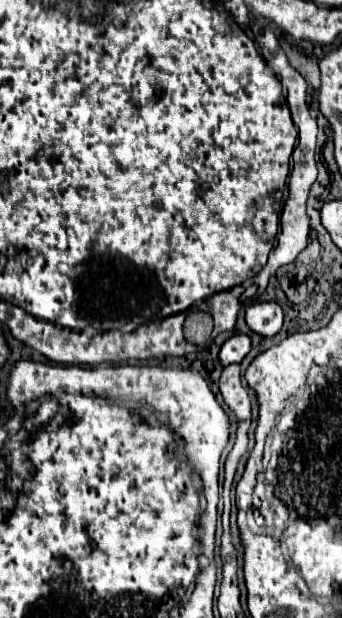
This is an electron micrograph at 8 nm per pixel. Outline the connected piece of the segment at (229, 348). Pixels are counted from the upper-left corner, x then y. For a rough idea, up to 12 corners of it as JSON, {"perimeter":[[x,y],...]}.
{"perimeter":[[233,335],[221,347],[223,367],[241,363],[251,349],[247,335]]}

